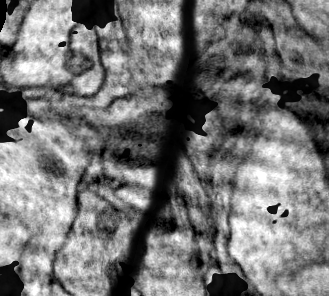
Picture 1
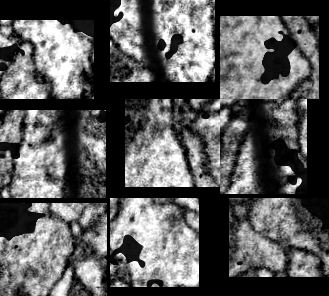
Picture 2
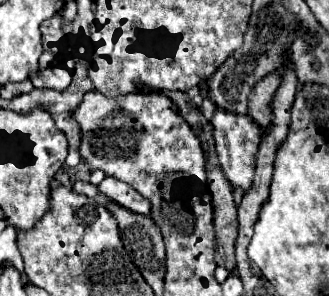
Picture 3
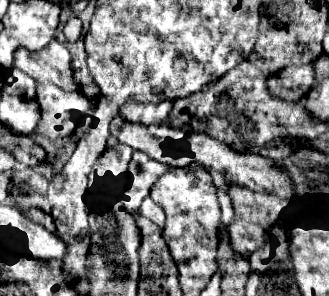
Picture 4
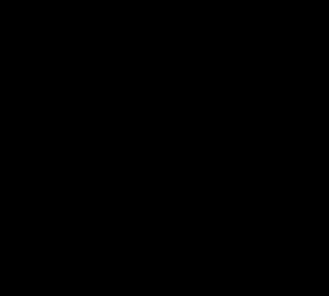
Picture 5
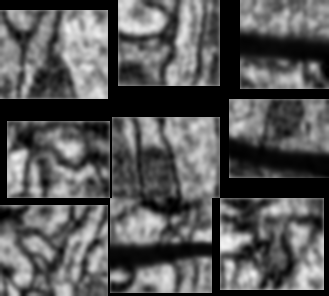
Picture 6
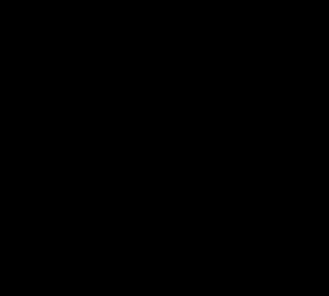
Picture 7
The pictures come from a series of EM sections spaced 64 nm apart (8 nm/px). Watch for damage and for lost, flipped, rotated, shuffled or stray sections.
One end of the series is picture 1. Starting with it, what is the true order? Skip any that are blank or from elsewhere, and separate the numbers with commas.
1, 3, 2, 6, 4

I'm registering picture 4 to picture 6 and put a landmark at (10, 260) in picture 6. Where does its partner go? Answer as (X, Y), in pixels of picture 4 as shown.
(13, 174)

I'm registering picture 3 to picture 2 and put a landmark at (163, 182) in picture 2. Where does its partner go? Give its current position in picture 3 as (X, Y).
(305, 193)

